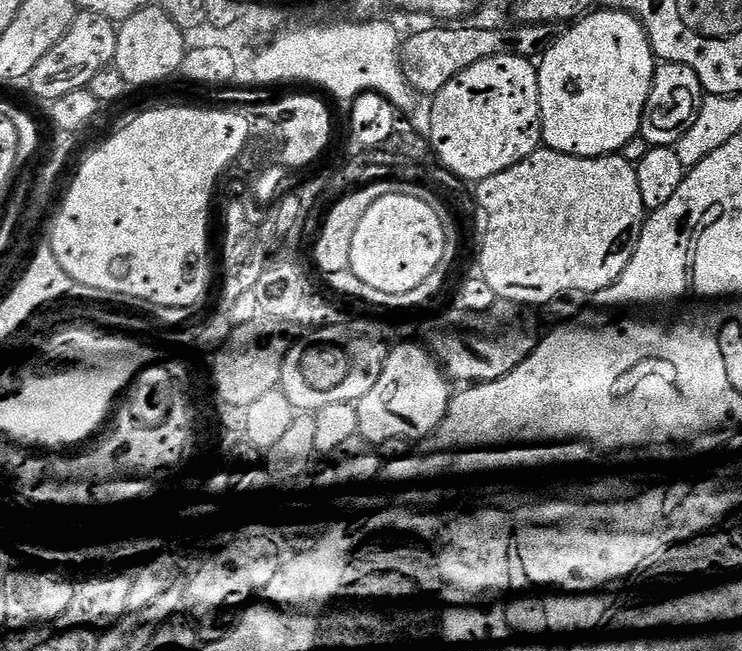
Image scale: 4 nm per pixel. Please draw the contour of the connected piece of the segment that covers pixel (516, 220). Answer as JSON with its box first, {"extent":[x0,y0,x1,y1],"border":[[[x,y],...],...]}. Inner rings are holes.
{"extent":[476,150,646,306],"border":[[[537,150],[533,156],[527,156],[522,162],[494,174],[490,178],[479,181],[476,196],[480,199],[480,208],[484,211],[484,241],[480,244],[480,262],[478,269],[485,275],[486,281],[496,293],[517,292],[520,295],[519,303],[524,306],[536,304],[542,306],[552,296],[557,296],[570,290],[582,290],[589,294],[601,292],[610,286],[626,270],[632,257],[634,237],[644,227],[646,209],[642,202],[642,194],[638,191],[638,174],[633,161],[625,160],[623,155],[611,156],[567,156],[564,152],[551,150]]]}

